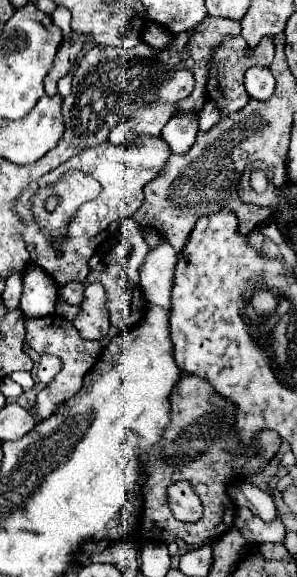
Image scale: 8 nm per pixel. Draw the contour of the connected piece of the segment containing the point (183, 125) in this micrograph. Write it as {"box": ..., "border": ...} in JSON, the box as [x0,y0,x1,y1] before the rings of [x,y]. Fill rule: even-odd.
{"box":[162,112,198,154],"border":[[[191,112],[172,116],[172,120],[164,126],[162,138],[166,140],[170,154],[186,154],[196,142],[198,134],[198,119]]]}

